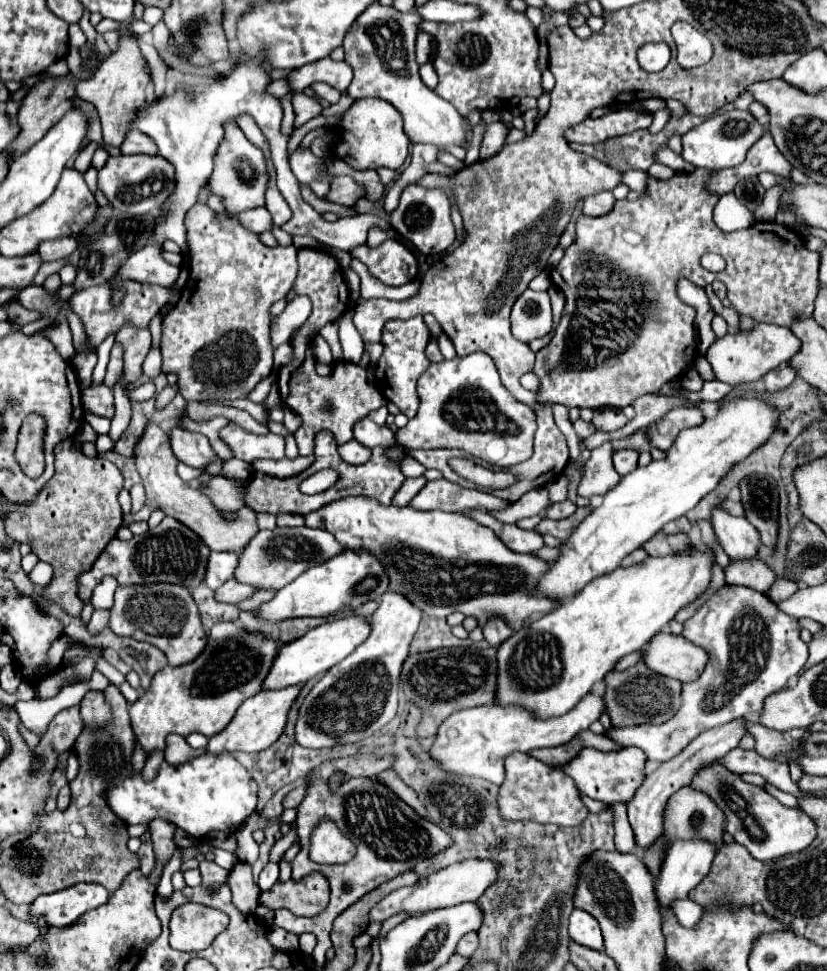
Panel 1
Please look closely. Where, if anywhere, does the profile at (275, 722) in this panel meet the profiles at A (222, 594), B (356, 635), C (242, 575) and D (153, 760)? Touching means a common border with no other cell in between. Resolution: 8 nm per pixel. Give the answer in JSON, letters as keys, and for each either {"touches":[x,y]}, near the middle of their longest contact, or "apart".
{"A":"apart","B":{"touches":[282,688]},"C":"apart","D":"apart"}

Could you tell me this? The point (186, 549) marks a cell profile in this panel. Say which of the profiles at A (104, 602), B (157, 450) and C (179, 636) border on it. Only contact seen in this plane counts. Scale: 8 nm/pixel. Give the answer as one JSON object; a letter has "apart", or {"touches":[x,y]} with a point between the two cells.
{"A":{"touches":[102,580]},"B":{"touches":[191,530]},"C":{"touches":[157,582]}}

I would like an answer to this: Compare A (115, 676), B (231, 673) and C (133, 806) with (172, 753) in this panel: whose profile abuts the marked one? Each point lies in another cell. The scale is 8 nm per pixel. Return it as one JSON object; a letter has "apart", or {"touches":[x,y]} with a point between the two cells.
{"A":"apart","B":{"touches":[172,734]},"C":{"touches":[185,761]}}

